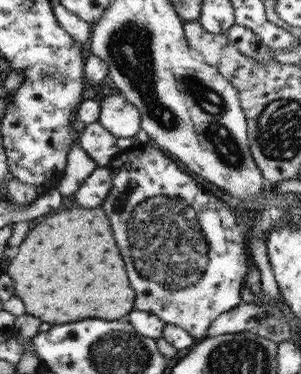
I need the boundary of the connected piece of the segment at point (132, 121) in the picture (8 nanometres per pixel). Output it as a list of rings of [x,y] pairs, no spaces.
[[[99,93],[100,114],[97,120],[117,139],[137,136],[141,131],[141,114],[122,94],[104,97]]]

